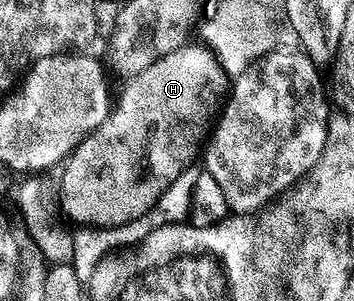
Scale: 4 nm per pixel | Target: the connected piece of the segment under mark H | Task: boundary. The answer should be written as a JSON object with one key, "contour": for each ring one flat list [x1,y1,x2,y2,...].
{"contour":[[187,44,178,50,174,50,172,54,166,54,163,58,158,58,153,64,149,64,149,68,145,68,139,74,136,74,126,85,127,87,120,94,118,91,117,105,112,109,109,117,93,133,87,135,82,144,63,162,64,179,61,180,60,184,58,209,69,221,76,222,74,224,76,227,106,228,120,226,126,222,137,220,142,214,152,210,157,204,161,192,165,192,165,188,169,188,169,184,173,184,173,180,177,180,177,176,181,176,184,168,196,161,197,155,200,153,201,147,212,129,213,119,221,106,219,90,226,91,228,89,229,78,228,75,224,74,223,67,215,61,214,57,202,45,196,44,196,46,193,46,193,44]]}

